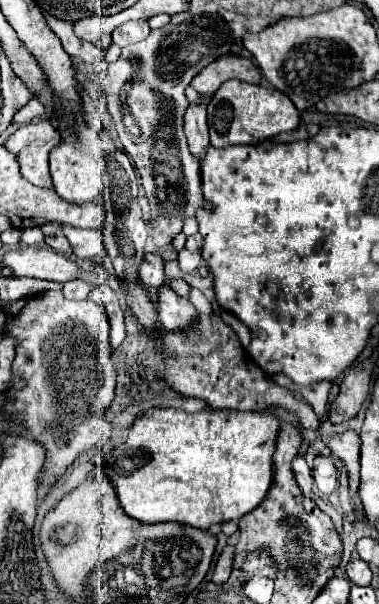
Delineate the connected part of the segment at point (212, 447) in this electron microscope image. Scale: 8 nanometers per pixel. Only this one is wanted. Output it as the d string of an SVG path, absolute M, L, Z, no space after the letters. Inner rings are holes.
M153 408L147 410L145 414L141 414L127 438L127 446L129 450L135 450L135 454L139 454L137 462L133 462L133 470L123 470L121 474L115 472L109 478L113 480L115 488L117 488L117 496L121 502L121 508L135 520L139 522L151 522L151 524L159 524L159 522L181 522L181 524L191 524L195 528L201 530L209 530L213 524L223 524L229 520L239 520L241 516L253 512L253 508L257 508L261 504L261 500L265 500L271 484L273 484L273 452L277 446L277 434L279 434L279 418L277 414L273 414L273 410L269 412L233 412L233 410L201 410L201 412L185 412L185 410L175 410L175 408Z

